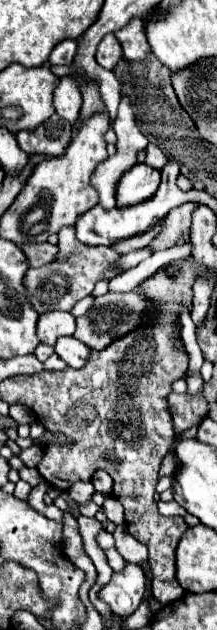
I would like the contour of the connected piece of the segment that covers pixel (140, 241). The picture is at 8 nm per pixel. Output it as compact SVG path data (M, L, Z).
M157 224L149 232L145 232L141 236L135 236L135 238L129 238L129 240L123 240L123 242L117 242L111 248L115 248L115 252L119 252L119 254L127 254L127 252L133 252L133 250L139 250L139 248L147 246L147 242L151 242L159 230L161 230L161 226Z

